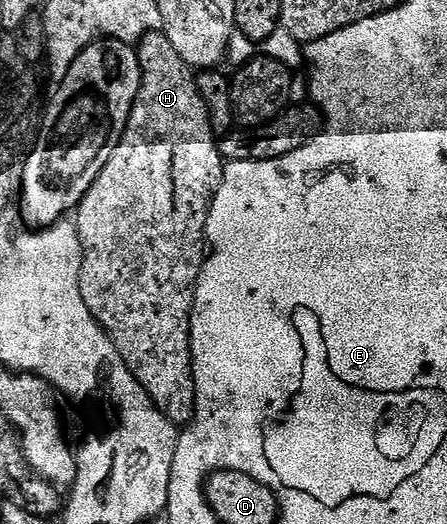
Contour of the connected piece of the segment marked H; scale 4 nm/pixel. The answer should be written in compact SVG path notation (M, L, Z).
M163 31L148 32L138 42L138 55L140 58L140 89L138 98L132 104L132 113L128 119L126 130L114 150L110 154L110 162L102 166L102 174L90 186L90 190L82 198L80 207L74 213L74 225L80 235L80 248L84 251L84 261L80 267L80 289L82 298L94 314L94 318L104 327L109 338L114 342L118 354L126 362L126 366L134 374L134 378L148 392L156 407L167 420L177 426L191 424L196 414L196 387L192 381L192 303L196 293L196 283L200 277L200 271L204 268L206 259L206 237L204 227L208 211L212 205L214 194L224 177L224 165L226 163L220 155L218 137L212 130L212 123L208 120L208 107L198 94L196 89L196 76L193 69L188 67L182 58L178 58L178 50L170 46L170 38L165 36Z

